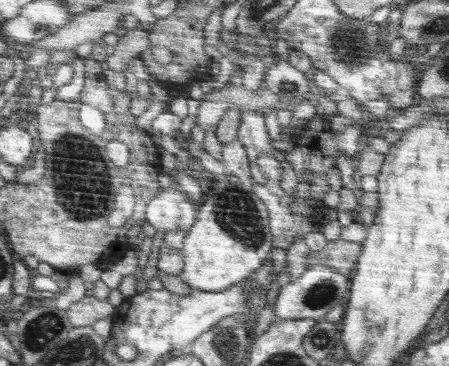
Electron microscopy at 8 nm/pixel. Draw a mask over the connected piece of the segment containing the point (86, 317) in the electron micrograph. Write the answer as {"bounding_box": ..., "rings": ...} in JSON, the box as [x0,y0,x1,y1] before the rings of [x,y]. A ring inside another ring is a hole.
{"bounding_box":[67,296,115,327],"rings":[[[84,296],[67,310],[67,316],[73,327],[94,325],[99,319],[113,315],[115,308],[108,300],[98,300],[96,296]]]}

